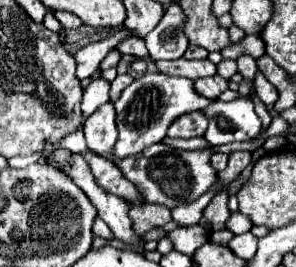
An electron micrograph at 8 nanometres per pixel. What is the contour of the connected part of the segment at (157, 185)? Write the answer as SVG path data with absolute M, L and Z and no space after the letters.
M156 143L144 149L140 155L114 159L114 165L124 173L126 179L130 179L136 187L140 187L146 203L158 203L174 209L182 203L196 201L216 181L216 171L210 165L210 155L212 155L210 149L182 151Z

